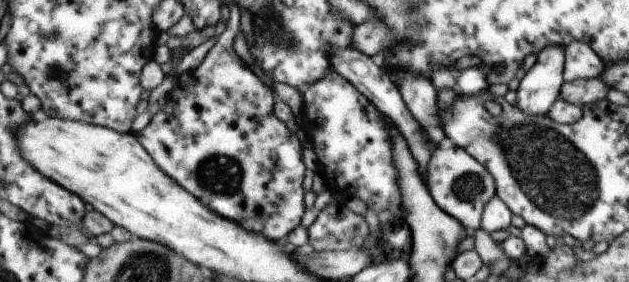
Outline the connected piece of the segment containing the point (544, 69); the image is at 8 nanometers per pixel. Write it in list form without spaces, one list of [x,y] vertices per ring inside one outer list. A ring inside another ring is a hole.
[[[545,45],[534,64],[525,72],[515,90],[515,106],[524,115],[546,116],[549,107],[559,97],[563,84],[565,49],[561,45]]]

